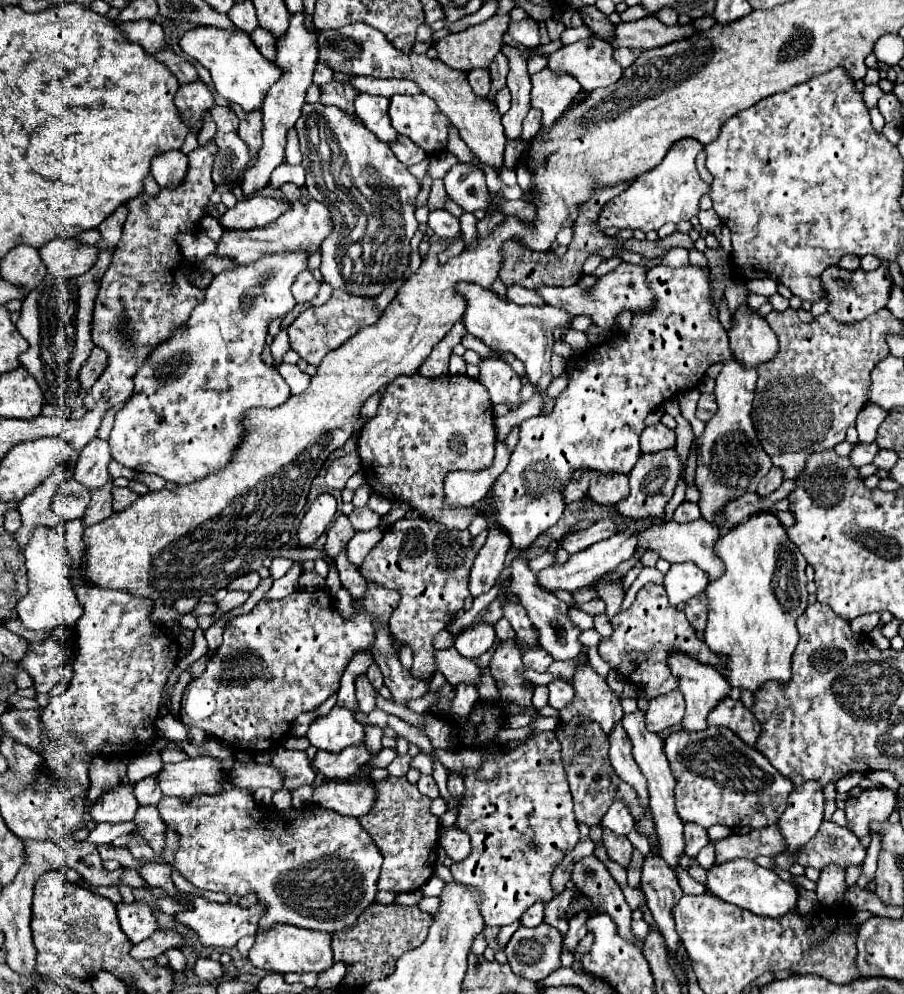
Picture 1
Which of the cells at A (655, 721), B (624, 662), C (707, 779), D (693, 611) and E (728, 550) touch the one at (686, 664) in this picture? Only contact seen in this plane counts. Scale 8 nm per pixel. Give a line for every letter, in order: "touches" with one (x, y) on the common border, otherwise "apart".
A: touches (684, 703)
B: touches (688, 655)
C: touches (695, 730)
D: apart
E: touches (726, 679)

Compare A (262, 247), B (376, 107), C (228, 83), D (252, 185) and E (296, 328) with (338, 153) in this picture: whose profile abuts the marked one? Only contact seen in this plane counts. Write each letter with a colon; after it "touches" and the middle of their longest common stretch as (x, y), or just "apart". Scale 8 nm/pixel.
A: touches (330, 217)
B: touches (371, 132)
C: apart
D: touches (300, 114)
E: touches (367, 297)

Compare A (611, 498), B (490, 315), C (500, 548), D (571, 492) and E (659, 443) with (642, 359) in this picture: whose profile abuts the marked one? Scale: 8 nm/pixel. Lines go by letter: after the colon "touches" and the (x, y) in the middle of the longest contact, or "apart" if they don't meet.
A: touches (615, 472)
B: touches (552, 410)
C: touches (502, 531)
D: touches (562, 491)
E: touches (639, 440)

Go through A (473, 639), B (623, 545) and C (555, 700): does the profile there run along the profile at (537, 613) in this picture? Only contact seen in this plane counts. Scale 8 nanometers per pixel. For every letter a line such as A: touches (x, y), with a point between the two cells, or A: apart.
A: apart
B: touches (541, 588)
C: apart

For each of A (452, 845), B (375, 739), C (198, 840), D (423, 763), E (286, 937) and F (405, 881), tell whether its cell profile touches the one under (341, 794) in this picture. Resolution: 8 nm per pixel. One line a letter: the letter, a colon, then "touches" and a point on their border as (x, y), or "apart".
A: apart
B: apart
C: touches (335, 811)
D: apart
E: apart
F: touches (375, 801)

